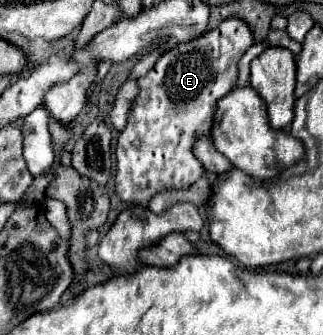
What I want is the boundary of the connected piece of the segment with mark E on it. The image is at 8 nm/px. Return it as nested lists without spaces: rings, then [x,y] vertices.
[[[223,20],[217,28],[197,36],[189,42],[181,42],[167,50],[153,70],[139,78],[139,94],[131,102],[127,124],[119,132],[115,158],[117,158],[117,172],[115,172],[115,190],[121,200],[133,202],[147,210],[149,200],[163,192],[163,190],[183,190],[195,184],[197,178],[203,176],[201,162],[193,156],[193,144],[197,136],[211,136],[213,118],[215,118],[215,104],[221,96],[237,88],[237,62],[239,58],[253,46],[253,32],[241,24],[241,20]]]

